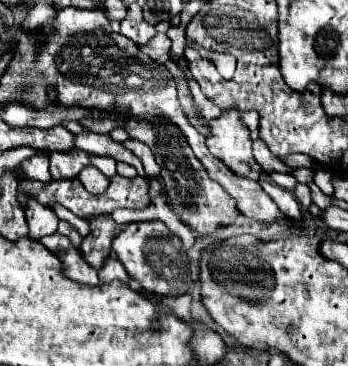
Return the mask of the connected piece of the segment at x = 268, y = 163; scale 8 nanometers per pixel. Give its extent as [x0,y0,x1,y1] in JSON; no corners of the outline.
[253,140,289,172]

